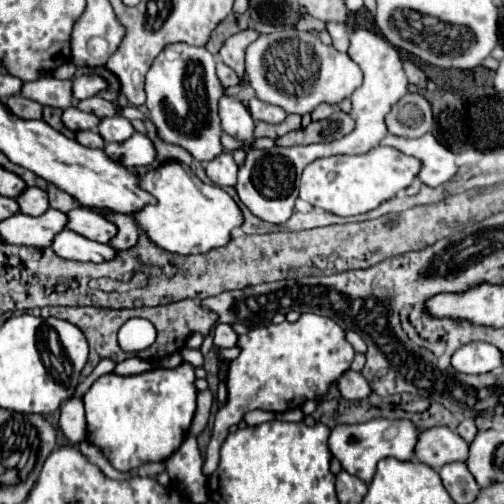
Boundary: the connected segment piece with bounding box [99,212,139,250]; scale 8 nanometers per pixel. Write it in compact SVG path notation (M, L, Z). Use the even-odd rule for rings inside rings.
M99 212L99 214L103 214L107 220L115 222L117 228L119 228L117 236L109 242L111 248L115 248L115 250L127 250L127 248L133 248L137 244L139 234L137 234L137 228L135 228L135 222L133 222L131 216L113 214L113 212Z

